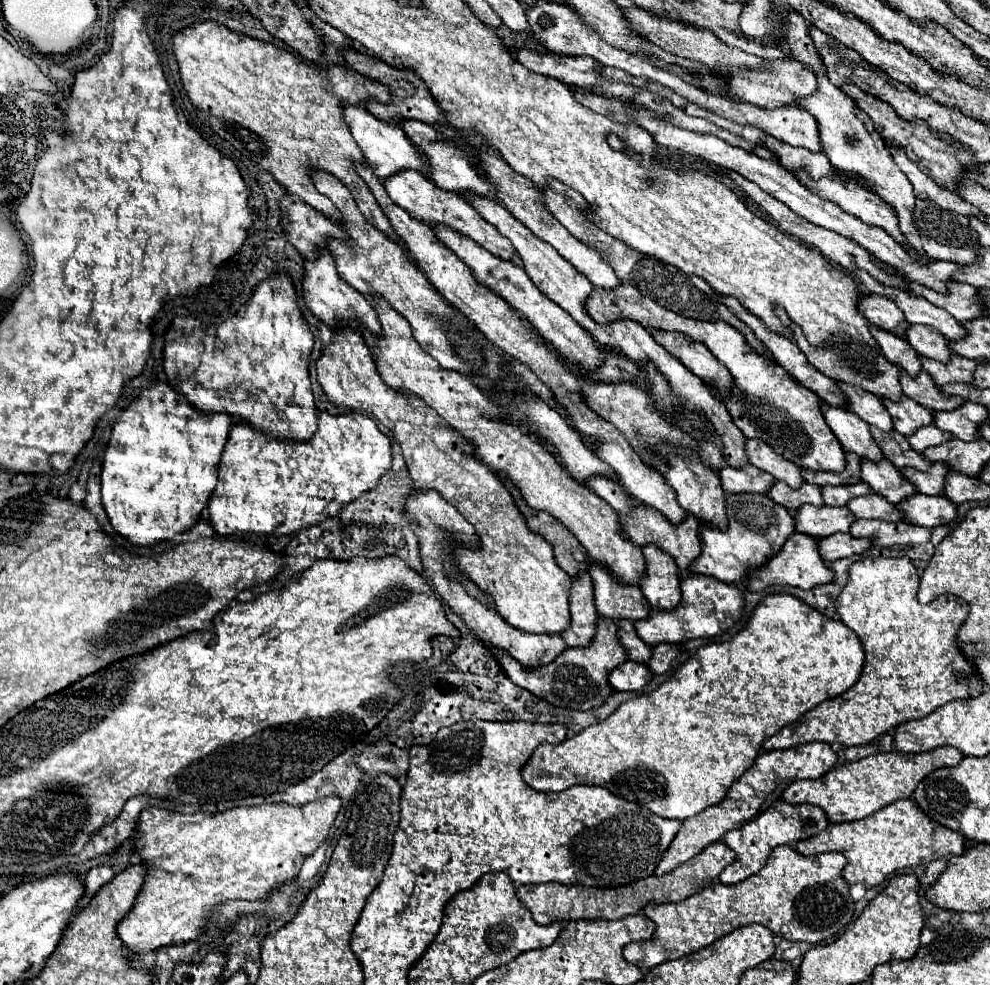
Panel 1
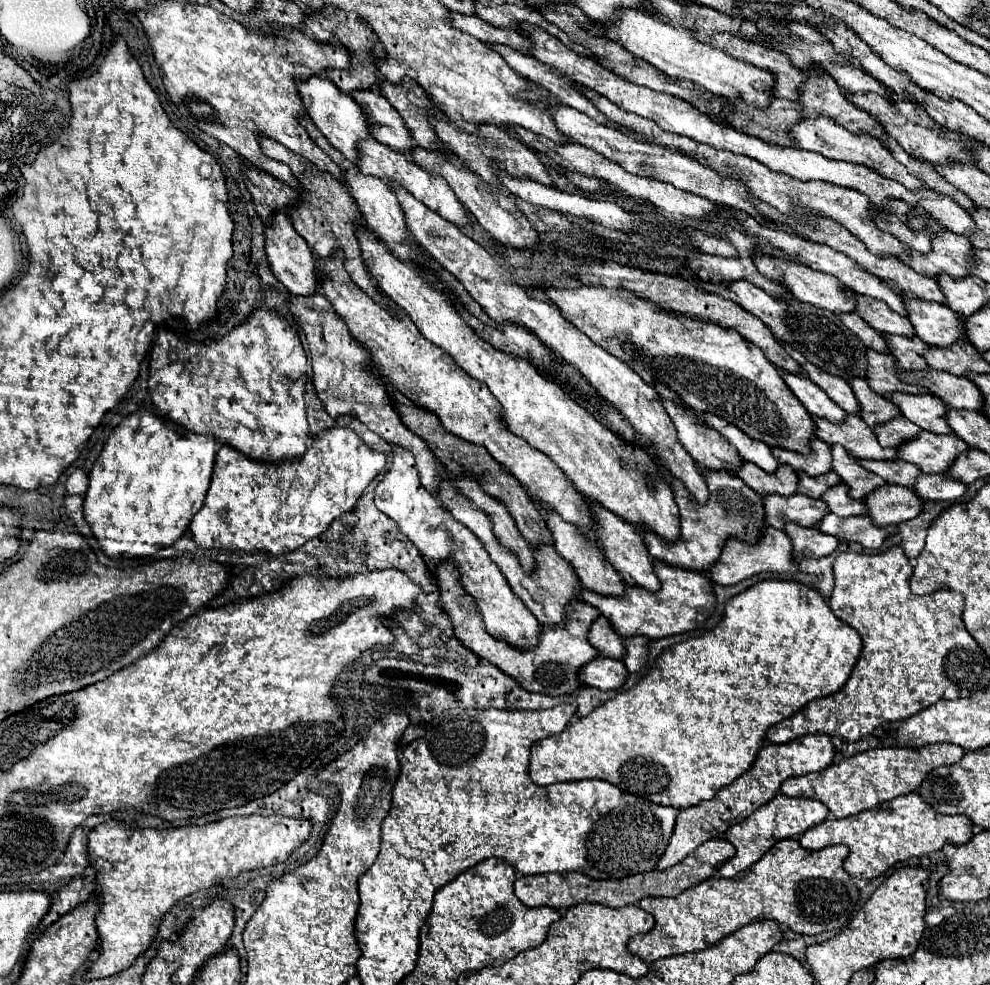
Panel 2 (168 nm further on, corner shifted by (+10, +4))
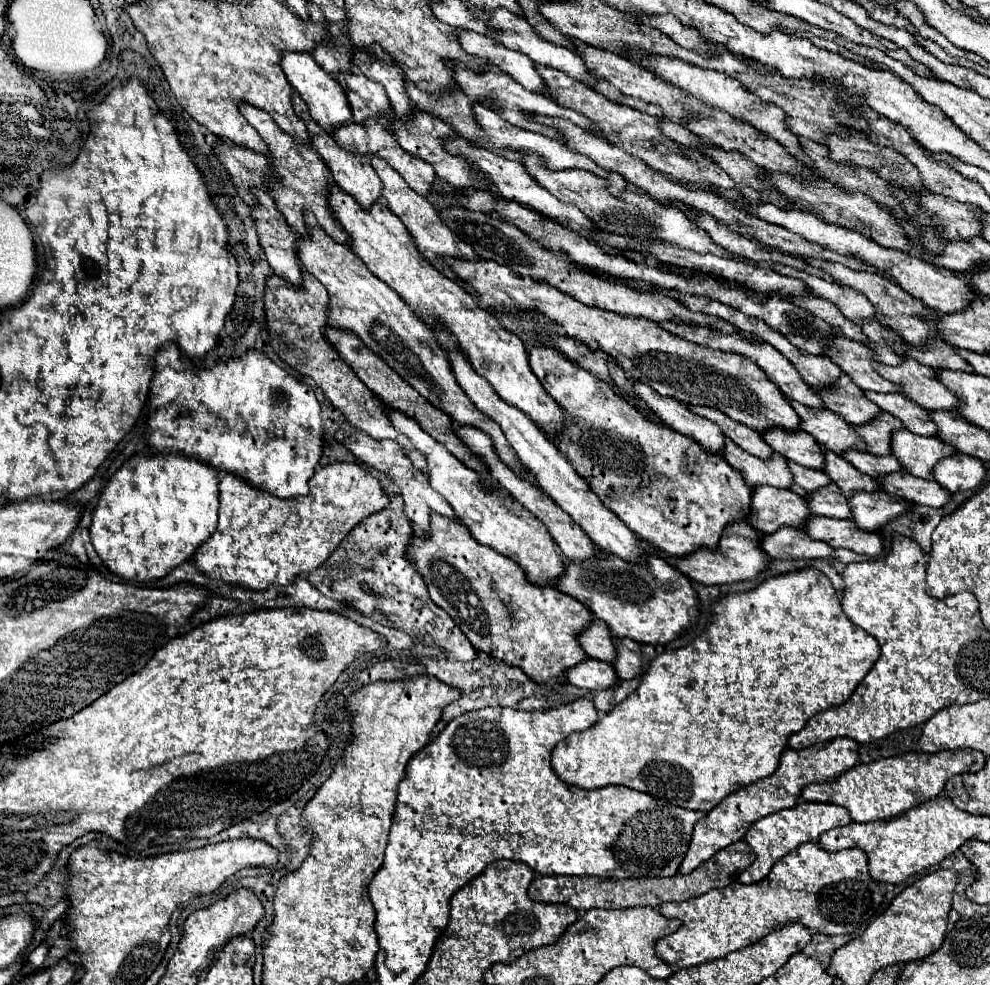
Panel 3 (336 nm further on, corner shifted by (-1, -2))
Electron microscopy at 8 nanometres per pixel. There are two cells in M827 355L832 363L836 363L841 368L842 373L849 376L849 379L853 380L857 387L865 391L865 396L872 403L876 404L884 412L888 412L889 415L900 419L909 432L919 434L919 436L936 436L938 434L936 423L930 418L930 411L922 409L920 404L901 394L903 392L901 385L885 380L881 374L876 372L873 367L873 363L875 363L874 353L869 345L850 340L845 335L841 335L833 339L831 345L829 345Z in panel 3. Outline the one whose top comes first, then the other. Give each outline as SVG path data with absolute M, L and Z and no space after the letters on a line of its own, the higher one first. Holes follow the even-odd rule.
M838 336L833 339L827 355L841 368L842 373L849 376L857 387L865 392L876 393L901 393L901 385L885 380L873 367L875 363L874 353L869 345L856 342L845 337Z
M865 392L865 396L884 412L896 416L905 429L919 436L936 436L938 428L930 418L930 411L922 409L920 404L909 400L901 393Z

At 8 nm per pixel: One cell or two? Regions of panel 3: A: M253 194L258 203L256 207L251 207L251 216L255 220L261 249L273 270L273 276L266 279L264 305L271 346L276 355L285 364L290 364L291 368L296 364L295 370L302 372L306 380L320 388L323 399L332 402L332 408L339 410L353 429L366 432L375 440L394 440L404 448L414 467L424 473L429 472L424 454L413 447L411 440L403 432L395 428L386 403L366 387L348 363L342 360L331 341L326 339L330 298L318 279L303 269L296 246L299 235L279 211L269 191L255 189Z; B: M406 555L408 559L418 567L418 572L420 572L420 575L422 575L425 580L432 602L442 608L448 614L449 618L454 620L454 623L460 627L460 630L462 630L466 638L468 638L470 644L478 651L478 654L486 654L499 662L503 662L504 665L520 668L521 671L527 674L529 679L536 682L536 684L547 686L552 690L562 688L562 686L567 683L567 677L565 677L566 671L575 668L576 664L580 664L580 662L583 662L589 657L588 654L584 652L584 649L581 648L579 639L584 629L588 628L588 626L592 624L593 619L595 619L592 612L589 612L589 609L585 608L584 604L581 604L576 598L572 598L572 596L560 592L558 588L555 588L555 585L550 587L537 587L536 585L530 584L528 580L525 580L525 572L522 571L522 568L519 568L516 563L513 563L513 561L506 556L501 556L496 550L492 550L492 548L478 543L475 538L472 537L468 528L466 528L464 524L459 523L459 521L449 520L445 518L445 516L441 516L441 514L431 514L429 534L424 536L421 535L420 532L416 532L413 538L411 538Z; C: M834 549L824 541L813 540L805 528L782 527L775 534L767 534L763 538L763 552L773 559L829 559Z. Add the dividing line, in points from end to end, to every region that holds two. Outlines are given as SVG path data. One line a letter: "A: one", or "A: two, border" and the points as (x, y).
A: two, border (305, 271), (302, 274), (302, 281), (298, 284), (293, 284), (279, 275), (273, 275)
B: one
C: one

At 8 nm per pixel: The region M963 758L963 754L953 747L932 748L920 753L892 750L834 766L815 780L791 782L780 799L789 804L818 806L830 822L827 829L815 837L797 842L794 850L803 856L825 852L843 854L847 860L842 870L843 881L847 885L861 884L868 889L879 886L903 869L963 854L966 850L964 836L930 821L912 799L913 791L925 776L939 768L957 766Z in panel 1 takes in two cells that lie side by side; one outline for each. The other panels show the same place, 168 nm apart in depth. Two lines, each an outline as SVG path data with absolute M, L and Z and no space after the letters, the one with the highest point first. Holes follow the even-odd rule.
M953 747L932 748L920 753L901 753L896 750L878 753L857 761L847 761L843 766L834 766L815 780L795 780L783 790L780 799L789 804L818 806L824 810L830 823L863 820L897 800L912 799L913 791L925 776L939 768L957 766L963 758L963 754Z
M906 798L888 804L873 814L866 816L863 820L847 821L844 823L829 823L826 830L822 830L815 837L806 838L794 845L794 850L803 856L817 856L825 852L839 852L847 860L843 867L842 877L847 885L861 884L865 888L879 886L893 874L901 873L903 869L909 869L920 865L930 864L934 860L940 860L951 856L959 856L966 850L966 839L960 832L940 826L926 814L922 814L913 799Z

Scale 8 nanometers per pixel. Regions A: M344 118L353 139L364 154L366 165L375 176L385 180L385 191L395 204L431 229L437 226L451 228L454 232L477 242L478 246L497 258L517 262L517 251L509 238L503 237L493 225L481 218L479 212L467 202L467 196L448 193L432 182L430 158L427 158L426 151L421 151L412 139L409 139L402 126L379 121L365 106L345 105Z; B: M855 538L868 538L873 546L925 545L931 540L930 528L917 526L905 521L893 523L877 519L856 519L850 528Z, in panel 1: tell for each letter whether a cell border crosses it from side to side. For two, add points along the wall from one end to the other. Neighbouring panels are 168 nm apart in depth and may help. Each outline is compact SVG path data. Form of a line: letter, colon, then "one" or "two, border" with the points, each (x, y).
A: two, border (385, 180), (389, 176), (404, 171), (417, 172), (430, 180)
B: one

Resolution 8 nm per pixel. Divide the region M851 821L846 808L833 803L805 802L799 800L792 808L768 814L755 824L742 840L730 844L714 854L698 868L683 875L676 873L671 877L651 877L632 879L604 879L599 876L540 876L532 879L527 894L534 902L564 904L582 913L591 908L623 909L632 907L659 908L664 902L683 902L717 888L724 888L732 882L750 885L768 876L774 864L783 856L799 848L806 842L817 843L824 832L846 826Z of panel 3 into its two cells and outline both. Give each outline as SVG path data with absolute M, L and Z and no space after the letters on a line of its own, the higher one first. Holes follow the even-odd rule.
M799 800L792 808L768 814L765 818L761 818L761 820L752 824L749 831L744 835L743 840L754 851L755 859L751 866L740 873L738 881L744 885L750 885L763 880L765 876L768 876L774 864L783 856L806 842L817 843L822 833L840 826L846 826L850 821L851 817L848 810L842 806L833 803L805 802L803 800Z
M739 840L727 848L714 854L712 858L703 862L698 868L683 875L676 873L671 877L651 877L632 879L604 879L599 876L540 876L532 879L527 894L534 902L547 904L564 904L582 913L591 908L623 909L632 907L659 908L664 902L683 902L717 888L724 888L732 882L738 881L740 873L754 863L755 854L752 848Z

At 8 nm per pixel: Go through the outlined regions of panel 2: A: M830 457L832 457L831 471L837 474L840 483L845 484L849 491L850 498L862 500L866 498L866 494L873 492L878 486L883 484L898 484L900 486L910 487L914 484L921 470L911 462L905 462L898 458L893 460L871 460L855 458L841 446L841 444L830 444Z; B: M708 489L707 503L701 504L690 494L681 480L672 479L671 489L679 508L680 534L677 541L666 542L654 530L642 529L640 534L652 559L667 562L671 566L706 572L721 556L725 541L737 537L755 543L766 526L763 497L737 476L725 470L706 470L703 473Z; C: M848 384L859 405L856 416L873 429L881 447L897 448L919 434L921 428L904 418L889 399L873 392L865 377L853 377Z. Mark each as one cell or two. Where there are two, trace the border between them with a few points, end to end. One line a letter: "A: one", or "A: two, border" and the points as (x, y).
A: two, border (858, 459), (865, 469), (880, 476), (886, 482)
B: one
C: two, border (899, 414), (889, 420), (875, 424), (871, 428)

